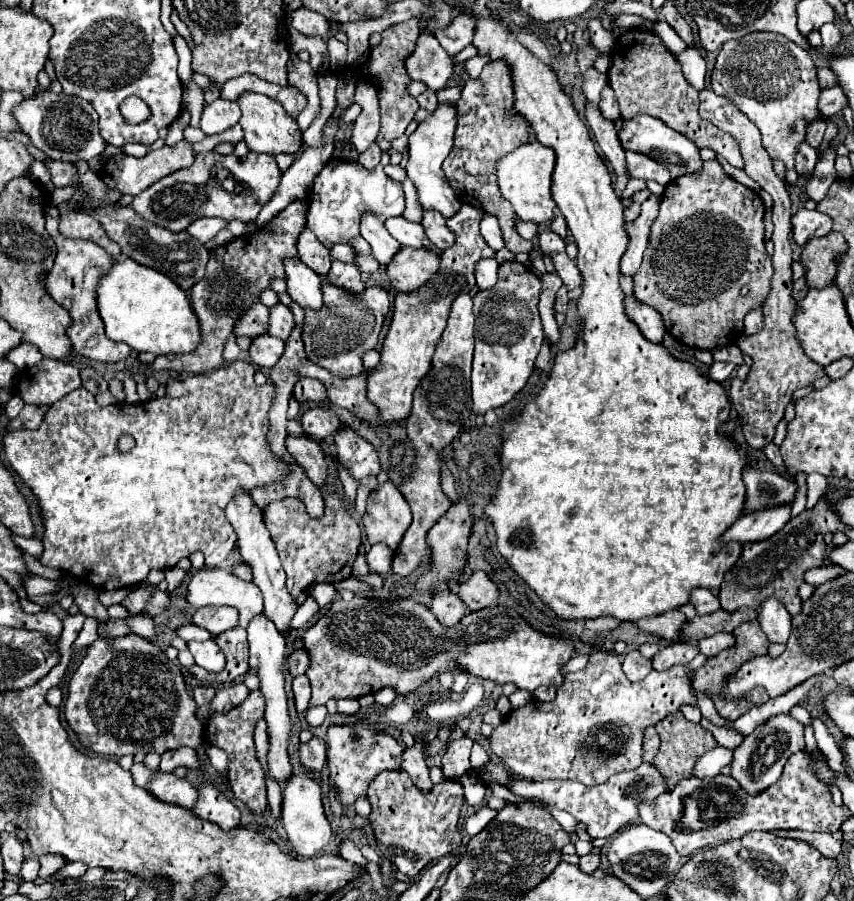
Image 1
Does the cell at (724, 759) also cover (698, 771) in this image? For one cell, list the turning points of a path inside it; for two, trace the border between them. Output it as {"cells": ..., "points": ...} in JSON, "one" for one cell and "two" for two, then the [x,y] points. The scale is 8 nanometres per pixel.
{"cells":"one","points":[[711,762]]}

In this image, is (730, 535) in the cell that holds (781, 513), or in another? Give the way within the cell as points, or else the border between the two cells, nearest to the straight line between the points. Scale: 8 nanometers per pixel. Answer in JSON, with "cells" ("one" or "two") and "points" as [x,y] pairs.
{"cells":"one","points":[[761,532]]}

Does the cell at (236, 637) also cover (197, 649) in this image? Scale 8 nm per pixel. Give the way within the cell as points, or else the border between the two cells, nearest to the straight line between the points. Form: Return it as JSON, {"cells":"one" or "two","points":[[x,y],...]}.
{"cells":"two","points":[[195,666],[205,669],[210,673],[219,673],[224,670],[226,658],[215,640]]}

